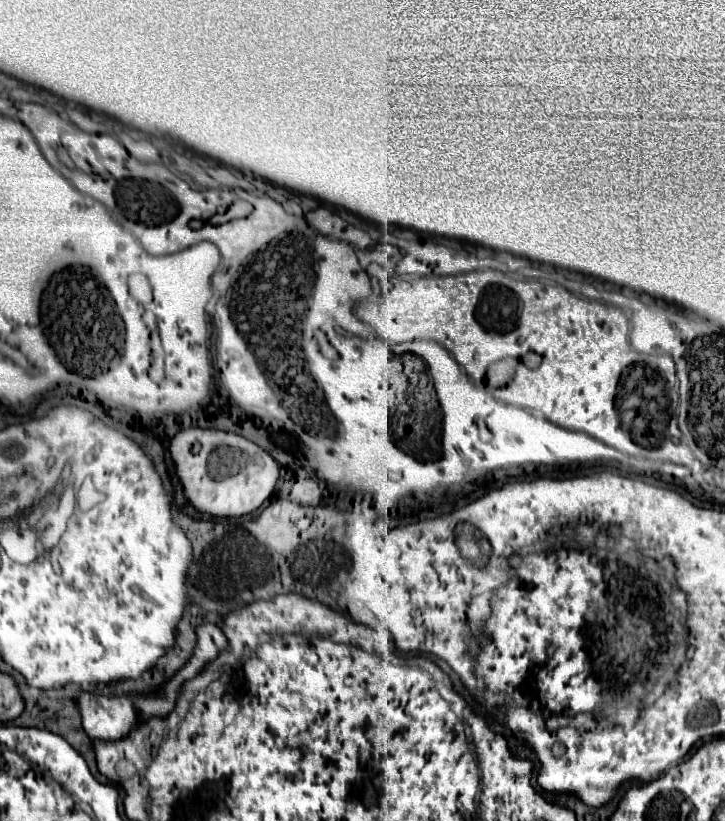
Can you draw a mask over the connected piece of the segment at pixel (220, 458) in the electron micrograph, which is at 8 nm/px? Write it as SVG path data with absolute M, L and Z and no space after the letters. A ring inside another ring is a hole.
M187 428L169 442L169 452L187 502L195 506L195 510L215 518L237 518L255 512L271 496L279 478L279 468L271 454L231 432ZM219 474L231 476L219 480Z

